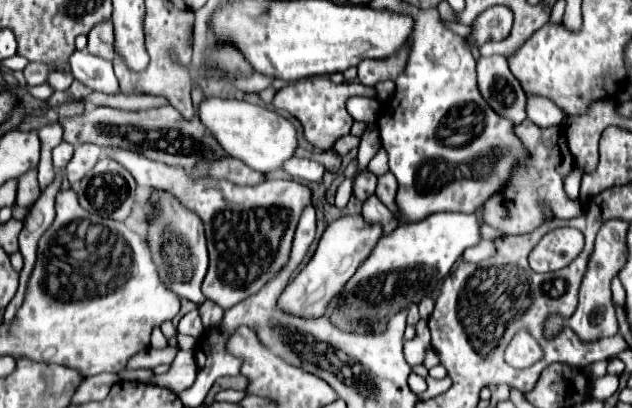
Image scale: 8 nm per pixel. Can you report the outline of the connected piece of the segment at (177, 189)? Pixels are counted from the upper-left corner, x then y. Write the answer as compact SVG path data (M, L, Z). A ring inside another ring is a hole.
M117 146L103 150L107 158L113 158L131 172L137 186L169 192L201 218L209 248L209 270L201 290L223 310L259 292L289 260L297 222L303 208L311 204L311 190L305 184L295 180L263 180L257 186L237 186L209 176L191 178L189 170L153 162L143 154L133 154Z

